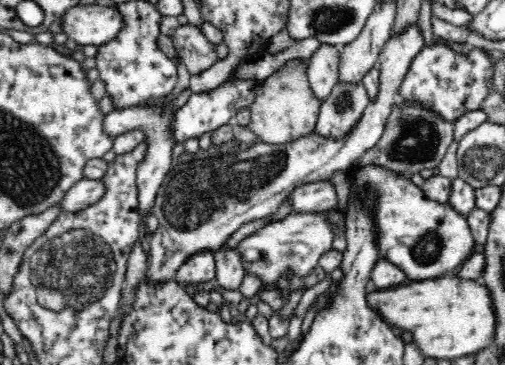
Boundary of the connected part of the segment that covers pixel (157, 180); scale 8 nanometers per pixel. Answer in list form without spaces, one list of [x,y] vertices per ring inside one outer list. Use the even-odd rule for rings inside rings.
[[[143,104],[135,107],[128,107],[119,111],[106,112],[104,120],[102,120],[102,131],[112,137],[114,140],[120,134],[130,132],[134,128],[139,128],[145,132],[145,142],[148,148],[144,160],[138,165],[137,168],[137,202],[138,213],[141,217],[142,224],[146,225],[145,217],[149,213],[153,214],[153,204],[155,203],[158,189],[162,186],[165,176],[170,172],[174,165],[172,159],[172,148],[174,148],[174,139],[170,135],[170,122],[173,118],[172,109],[170,107],[154,106],[154,104]]]

